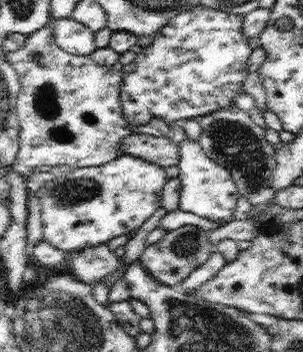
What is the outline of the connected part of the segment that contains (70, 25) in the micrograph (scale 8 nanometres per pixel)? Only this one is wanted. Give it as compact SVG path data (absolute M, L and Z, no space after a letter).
M51 16L49 26L51 26L53 42L59 50L65 50L65 52L77 54L77 56L89 56L91 52L97 50L95 34L85 24L73 20L71 16L67 16L67 18Z

